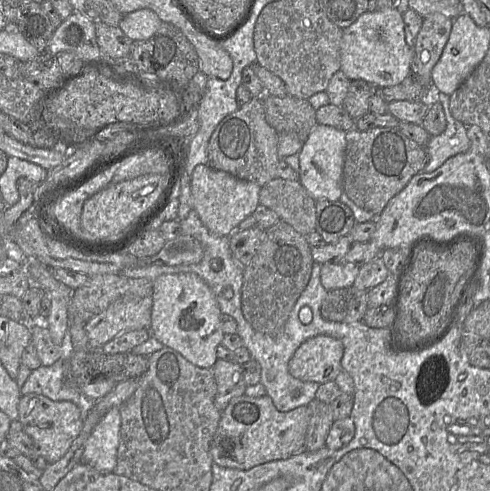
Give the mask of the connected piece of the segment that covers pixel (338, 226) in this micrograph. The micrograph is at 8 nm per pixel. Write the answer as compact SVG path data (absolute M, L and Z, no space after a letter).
M316 200L316 228L323 240L335 243L350 233L356 220L352 210L340 200Z

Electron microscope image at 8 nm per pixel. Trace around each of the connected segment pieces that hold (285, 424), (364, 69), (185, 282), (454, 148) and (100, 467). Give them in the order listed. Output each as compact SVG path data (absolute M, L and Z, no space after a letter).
M244 394L235 397L221 412L217 430L210 443L212 460L223 468L249 470L270 461L287 459L304 450L308 421L307 406L280 412L268 395L248 397Z
M395 7L365 12L349 27L343 29L341 40L340 70L352 80L364 80L372 86L381 88L401 83L411 72L414 59L414 48L410 47L405 38L403 14Z
M195 273L163 274L153 281L150 333L193 365L212 368L218 360L216 349L223 340L222 313L206 282Z
M433 91L433 100L442 104L446 117L446 129L437 136L431 136L425 148L428 162L423 172L433 172L449 158L469 150L471 141L467 136L467 126L456 120L450 110L450 96Z
M110 409L94 428L82 455L82 462L100 473L114 473L120 443L121 413Z

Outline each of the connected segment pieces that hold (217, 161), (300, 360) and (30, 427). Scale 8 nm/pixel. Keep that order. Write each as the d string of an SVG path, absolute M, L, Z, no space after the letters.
M253 97L216 126L207 146L207 165L261 187L277 178L276 170L281 160L278 141L279 133L266 121L263 97Z
M327 335L309 338L298 347L288 363L288 371L302 382L324 384L334 381L342 370L343 344Z
M35 393L21 396L18 411L18 420L34 442L34 451L49 464L59 461L68 452L84 424L81 410L73 402L54 401Z

